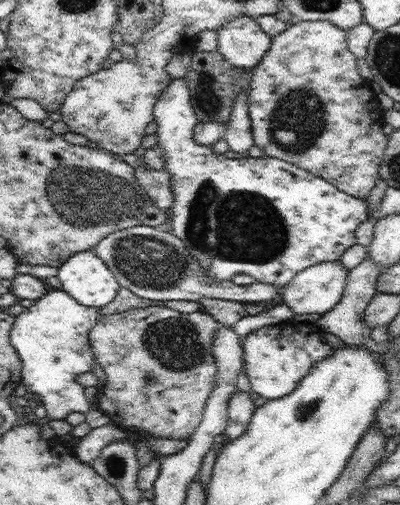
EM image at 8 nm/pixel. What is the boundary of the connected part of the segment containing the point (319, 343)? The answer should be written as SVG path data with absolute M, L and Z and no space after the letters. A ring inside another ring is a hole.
M282 322L278 325L261 327L249 333L242 342L245 373L253 392L271 399L283 398L295 391L311 368L322 359L334 354L334 348L327 344L324 332L315 323Z

